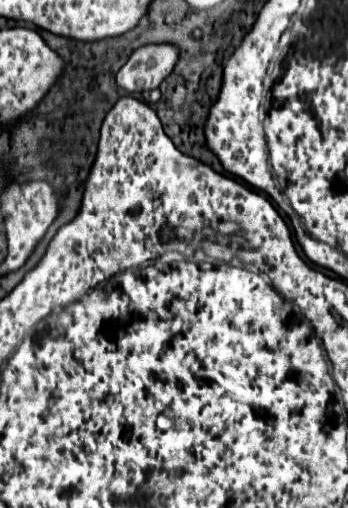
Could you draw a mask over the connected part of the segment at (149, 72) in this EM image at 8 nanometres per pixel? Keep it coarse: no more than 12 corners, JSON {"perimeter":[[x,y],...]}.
{"perimeter":[[142,45],[118,71],[132,93],[156,89],[172,73],[174,45]]}

